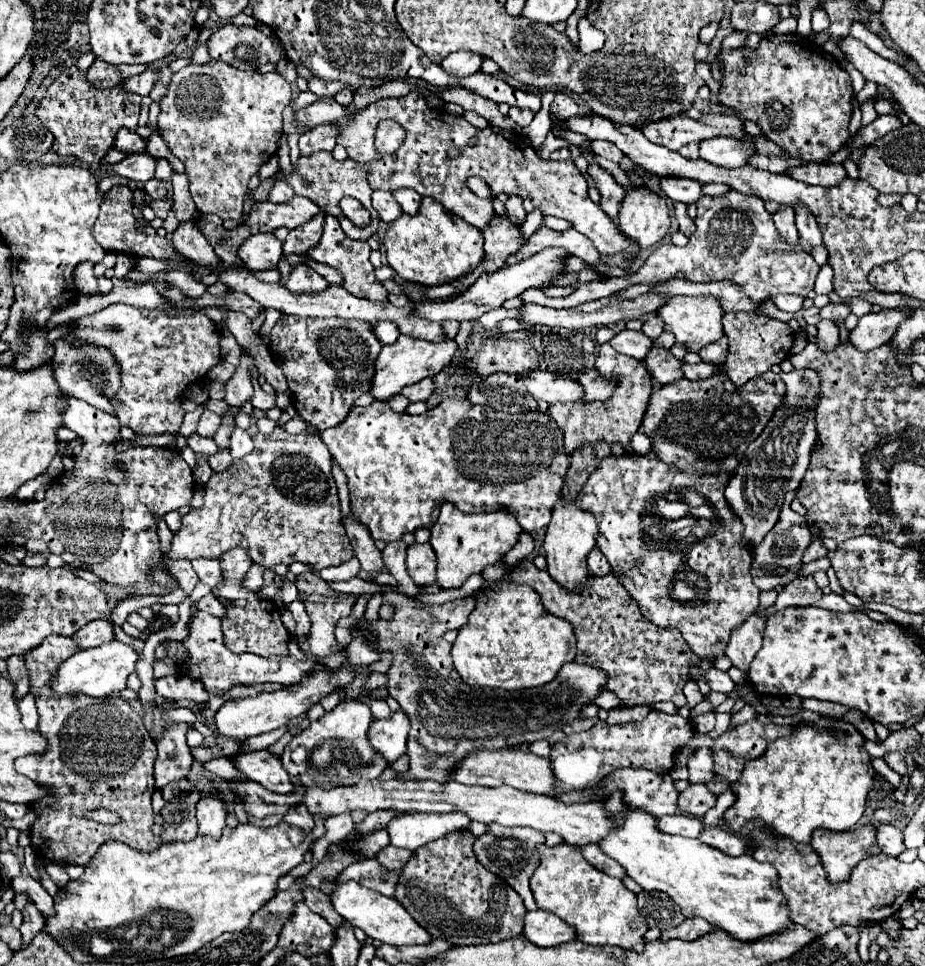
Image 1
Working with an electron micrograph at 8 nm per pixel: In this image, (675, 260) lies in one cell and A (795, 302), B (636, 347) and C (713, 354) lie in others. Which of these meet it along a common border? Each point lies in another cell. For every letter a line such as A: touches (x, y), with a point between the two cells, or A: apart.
A: touches (788, 294)
B: apart
C: apart

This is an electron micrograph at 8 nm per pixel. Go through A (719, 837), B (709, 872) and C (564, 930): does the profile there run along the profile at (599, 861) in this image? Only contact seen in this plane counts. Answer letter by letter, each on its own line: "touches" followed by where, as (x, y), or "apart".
A: apart
B: touches (613, 858)
C: apart

